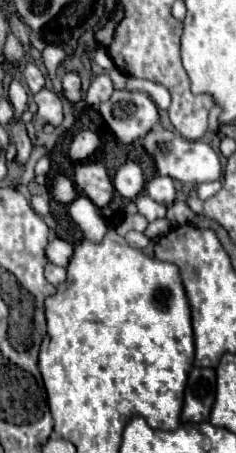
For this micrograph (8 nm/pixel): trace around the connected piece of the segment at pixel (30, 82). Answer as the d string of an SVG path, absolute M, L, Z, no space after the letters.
M34 62L24 64L24 68L22 68L22 76L24 76L24 84L30 88L32 94L36 94L38 90L44 88L44 76L42 76L42 72L38 70L38 66L36 66Z

